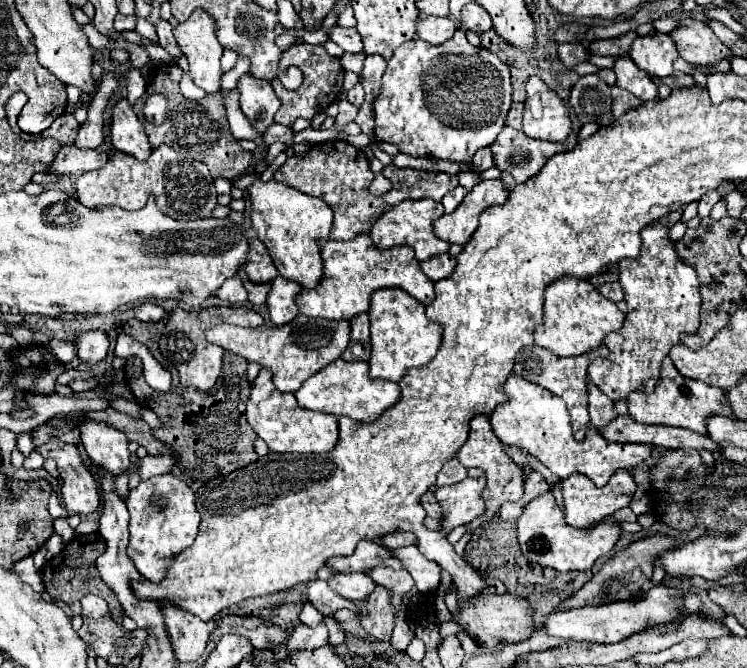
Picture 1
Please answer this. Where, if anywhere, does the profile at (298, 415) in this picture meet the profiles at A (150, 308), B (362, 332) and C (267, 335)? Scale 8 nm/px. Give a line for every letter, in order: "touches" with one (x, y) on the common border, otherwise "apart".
A: apart
B: apart
C: touches (273, 382)

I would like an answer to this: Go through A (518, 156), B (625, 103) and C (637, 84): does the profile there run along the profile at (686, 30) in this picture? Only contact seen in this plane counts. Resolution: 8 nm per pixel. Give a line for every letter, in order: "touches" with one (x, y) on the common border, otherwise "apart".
A: apart
B: apart
C: apart

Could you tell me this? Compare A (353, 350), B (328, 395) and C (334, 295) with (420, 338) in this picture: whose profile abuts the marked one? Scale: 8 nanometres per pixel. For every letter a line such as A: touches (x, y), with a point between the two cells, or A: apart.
A: touches (370, 351)
B: touches (378, 378)
C: touches (397, 287)

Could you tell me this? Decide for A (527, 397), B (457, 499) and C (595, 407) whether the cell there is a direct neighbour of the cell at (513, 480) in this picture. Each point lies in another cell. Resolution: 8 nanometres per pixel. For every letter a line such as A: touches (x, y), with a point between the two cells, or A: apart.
A: touches (493, 431)
B: touches (483, 501)
C: apart

